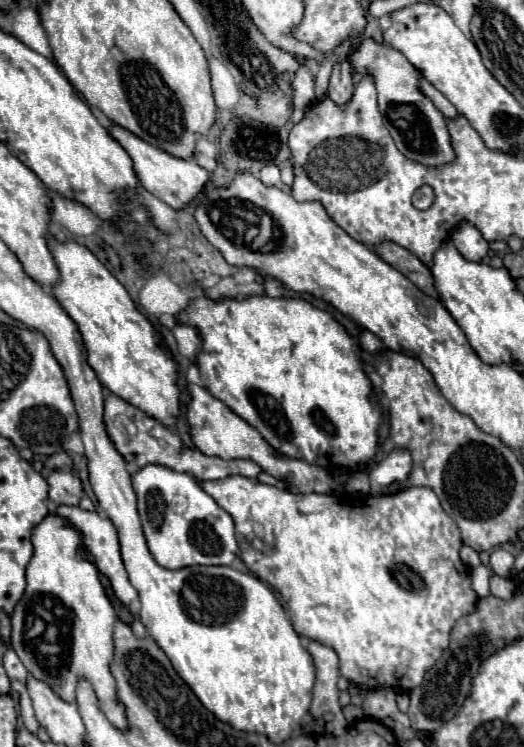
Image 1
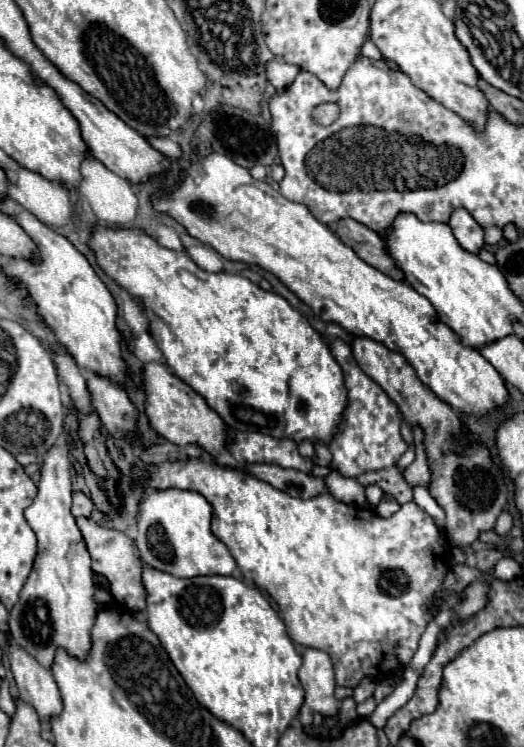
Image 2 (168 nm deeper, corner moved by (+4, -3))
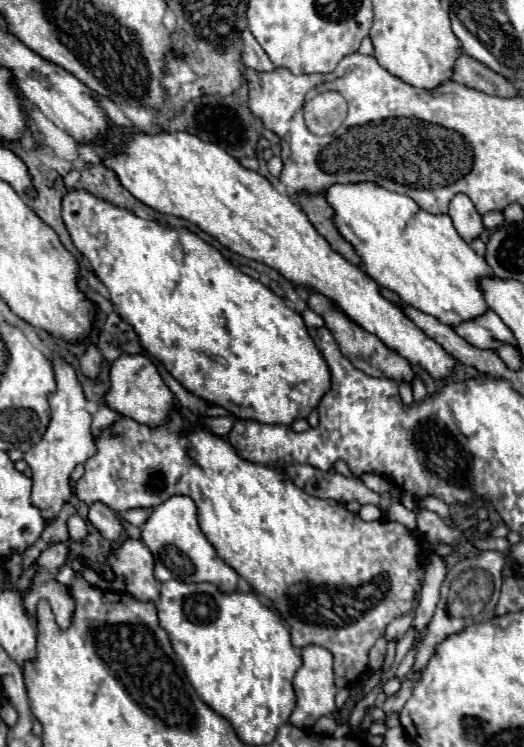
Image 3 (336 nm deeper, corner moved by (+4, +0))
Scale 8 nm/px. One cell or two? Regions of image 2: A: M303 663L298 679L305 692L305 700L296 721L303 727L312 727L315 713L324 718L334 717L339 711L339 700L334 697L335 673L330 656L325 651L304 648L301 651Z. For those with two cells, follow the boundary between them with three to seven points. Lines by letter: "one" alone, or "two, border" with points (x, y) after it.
A: one

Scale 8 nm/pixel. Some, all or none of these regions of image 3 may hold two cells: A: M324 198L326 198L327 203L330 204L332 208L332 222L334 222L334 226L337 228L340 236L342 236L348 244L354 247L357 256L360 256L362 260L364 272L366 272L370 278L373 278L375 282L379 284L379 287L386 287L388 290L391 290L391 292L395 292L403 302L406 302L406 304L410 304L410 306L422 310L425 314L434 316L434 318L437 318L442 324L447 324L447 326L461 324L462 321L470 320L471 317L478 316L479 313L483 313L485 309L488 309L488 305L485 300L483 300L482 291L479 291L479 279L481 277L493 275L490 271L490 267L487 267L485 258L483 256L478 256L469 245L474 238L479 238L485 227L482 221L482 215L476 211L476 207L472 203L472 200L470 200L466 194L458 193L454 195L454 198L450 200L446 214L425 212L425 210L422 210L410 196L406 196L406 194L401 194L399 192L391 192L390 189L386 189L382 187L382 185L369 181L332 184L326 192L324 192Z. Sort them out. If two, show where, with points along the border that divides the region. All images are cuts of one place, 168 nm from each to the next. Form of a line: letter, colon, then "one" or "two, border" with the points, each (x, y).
A: two, border (447, 213), (455, 231), (468, 243)

